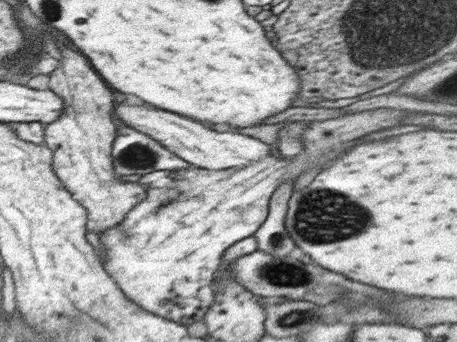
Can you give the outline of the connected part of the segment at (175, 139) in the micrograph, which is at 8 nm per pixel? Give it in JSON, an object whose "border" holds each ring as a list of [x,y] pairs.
{"border":[[[120,103],[115,113],[113,108],[113,114],[114,120],[120,120],[120,122],[126,123],[129,127],[135,128],[144,134],[147,134],[150,138],[157,140],[162,146],[165,146],[168,150],[171,150],[176,154],[176,156],[189,162],[192,167],[207,168],[208,170],[226,170],[235,165],[240,166],[240,164],[262,160],[263,158],[268,158],[272,155],[272,150],[268,144],[252,136],[238,133],[236,130],[210,130],[210,128],[204,128],[200,122],[188,120],[188,118],[184,118],[184,116],[178,116],[178,114],[164,112],[164,110],[160,108],[152,109],[146,108],[146,106],[132,106]]]}

